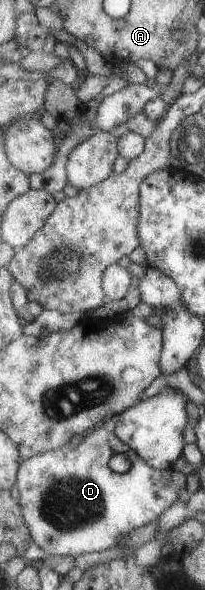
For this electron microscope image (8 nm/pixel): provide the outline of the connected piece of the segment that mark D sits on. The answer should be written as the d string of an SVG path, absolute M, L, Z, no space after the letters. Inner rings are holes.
M103 425L88 433L75 449L71 445L65 445L55 451L37 453L25 461L21 459L20 463L16 485L18 501L25 521L30 526L34 542L49 555L77 557L82 553L102 552L114 548L119 543L119 537L125 537L131 531L159 519L163 512L178 501L179 489L187 487L189 482L189 475L176 472L172 467L151 467L123 443L115 431L106 431ZM117 455L123 455L130 462L130 468L125 473L116 473L109 467L110 459Z

